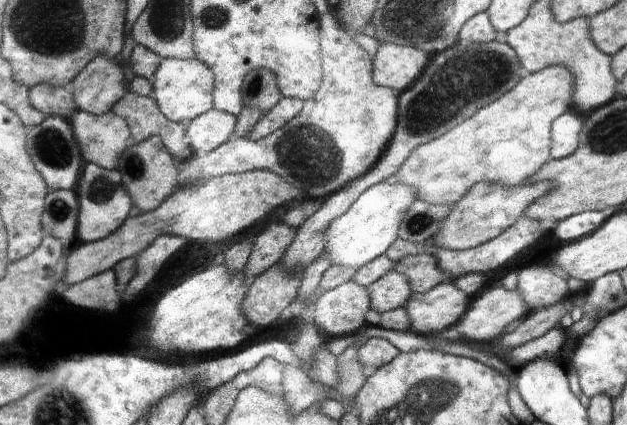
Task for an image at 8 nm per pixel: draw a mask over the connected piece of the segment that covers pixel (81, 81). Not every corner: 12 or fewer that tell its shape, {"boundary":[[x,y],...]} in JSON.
{"boundary":[[107,55],[70,86],[78,110],[107,115],[126,71]]}

